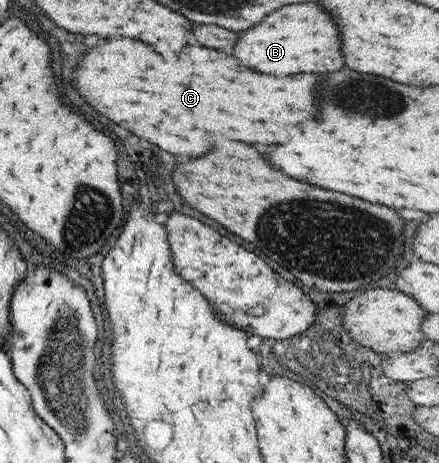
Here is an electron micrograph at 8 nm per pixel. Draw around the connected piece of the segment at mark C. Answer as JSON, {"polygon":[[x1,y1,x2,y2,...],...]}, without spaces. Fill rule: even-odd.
{"polygon":[[114,40,90,50,80,64,74,68,74,84,78,94,98,110,108,120,126,128,128,132,144,138,146,142,156,144,160,150,180,156,200,156,206,154,212,146,212,134,226,136,240,142,258,142,258,144,280,144,288,142,292,128,298,124,308,124,316,116,318,104,314,98,314,86,322,80,318,74,294,74,286,78,274,78,268,74,258,74,240,66,236,58,202,46,188,46,180,50,176,58,164,58,144,46,144,42,134,40],[270,130,270,136,262,132]]}

